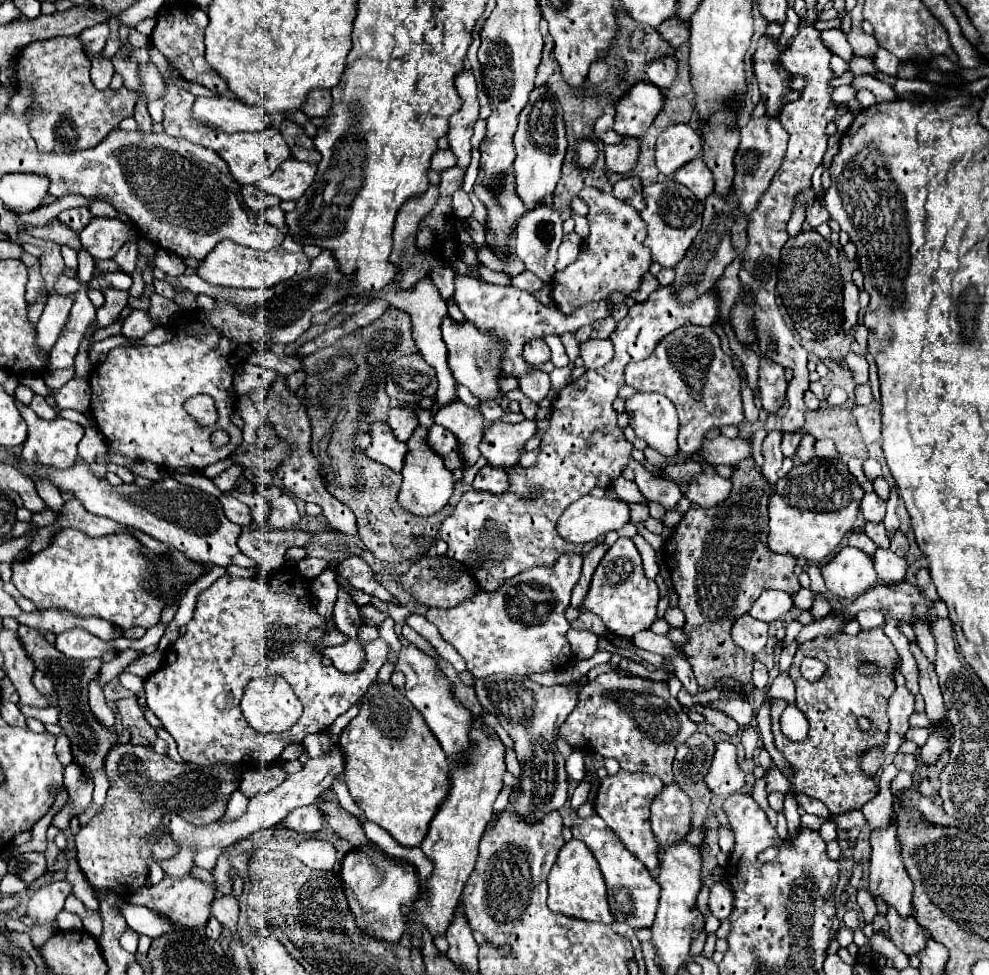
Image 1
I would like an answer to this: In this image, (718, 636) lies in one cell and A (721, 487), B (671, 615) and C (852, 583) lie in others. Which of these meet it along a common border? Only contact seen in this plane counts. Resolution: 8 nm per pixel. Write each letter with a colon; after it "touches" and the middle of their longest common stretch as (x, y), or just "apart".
A: touches (718, 504)
B: touches (683, 614)
C: apart

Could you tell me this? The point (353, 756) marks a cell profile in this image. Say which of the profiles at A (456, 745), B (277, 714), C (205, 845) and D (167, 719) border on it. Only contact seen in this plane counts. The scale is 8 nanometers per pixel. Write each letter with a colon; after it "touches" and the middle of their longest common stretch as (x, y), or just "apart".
A: touches (427, 725)
B: apart
C: touches (341, 756)
D: touches (367, 689)

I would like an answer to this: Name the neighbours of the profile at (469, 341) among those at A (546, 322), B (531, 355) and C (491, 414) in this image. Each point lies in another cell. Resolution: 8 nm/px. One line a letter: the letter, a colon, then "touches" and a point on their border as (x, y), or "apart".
A: touches (496, 335)
B: apart
C: touches (488, 400)

